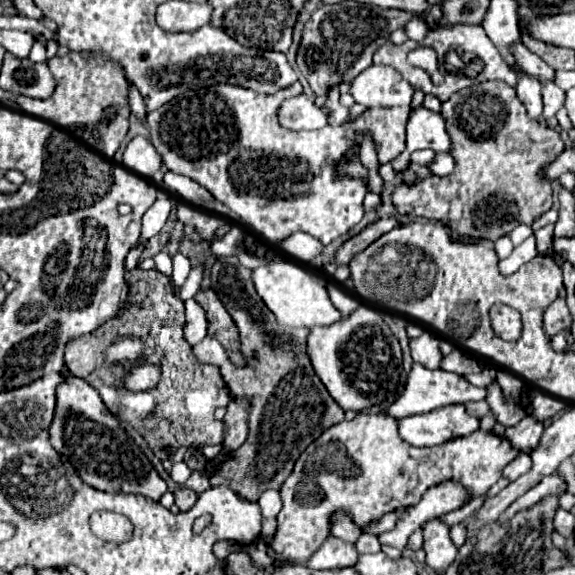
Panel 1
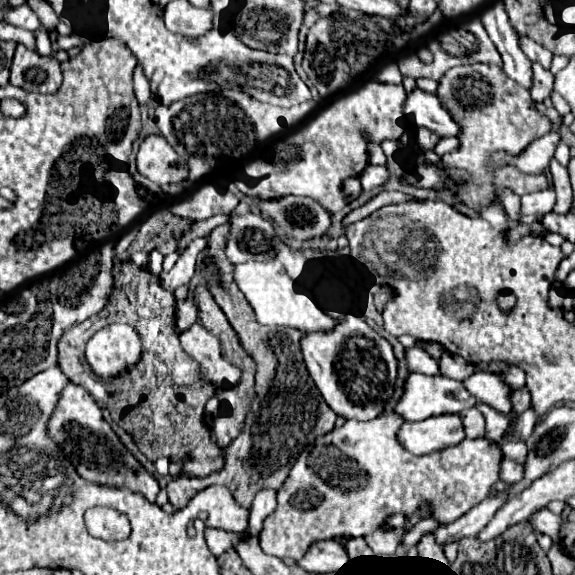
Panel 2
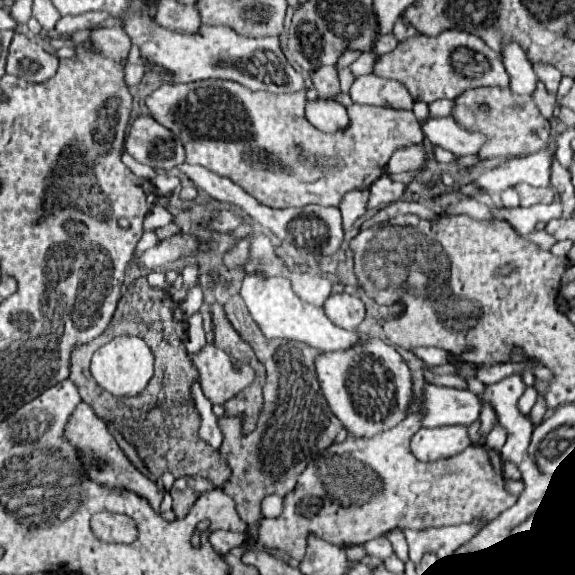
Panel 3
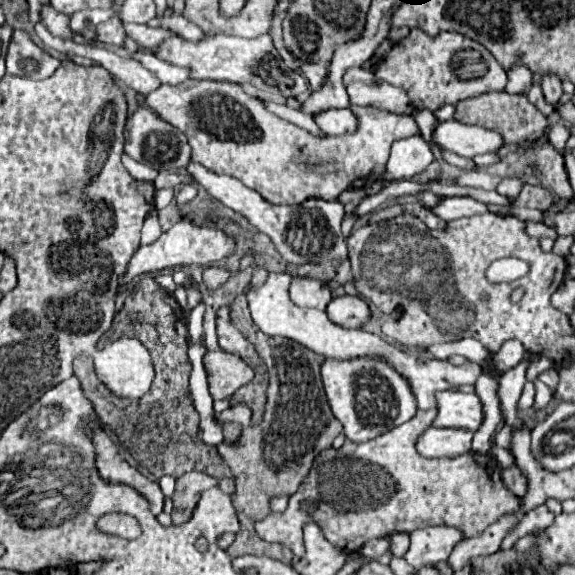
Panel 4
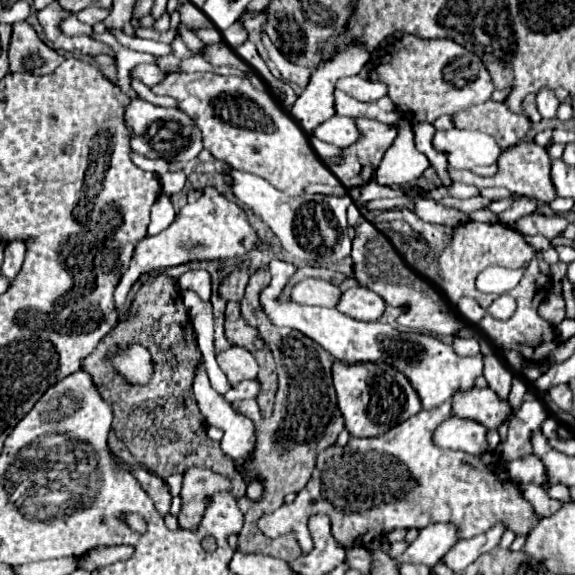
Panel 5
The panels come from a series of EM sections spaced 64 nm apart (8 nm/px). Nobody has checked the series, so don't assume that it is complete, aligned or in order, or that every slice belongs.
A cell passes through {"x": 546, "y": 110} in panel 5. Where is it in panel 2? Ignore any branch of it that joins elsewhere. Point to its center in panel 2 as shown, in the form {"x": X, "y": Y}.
{"x": 536, "y": 52}

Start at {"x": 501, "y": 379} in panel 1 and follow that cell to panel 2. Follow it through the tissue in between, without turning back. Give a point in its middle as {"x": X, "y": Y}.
{"x": 516, "y": 378}

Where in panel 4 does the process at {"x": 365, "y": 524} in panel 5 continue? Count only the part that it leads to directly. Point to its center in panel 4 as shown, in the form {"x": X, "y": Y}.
{"x": 365, "y": 491}

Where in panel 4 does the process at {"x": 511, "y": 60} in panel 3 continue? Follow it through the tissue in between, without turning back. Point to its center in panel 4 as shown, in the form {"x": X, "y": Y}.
{"x": 520, "y": 79}

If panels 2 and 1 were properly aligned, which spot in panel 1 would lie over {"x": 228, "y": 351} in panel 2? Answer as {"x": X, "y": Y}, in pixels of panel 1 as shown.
{"x": 239, "y": 357}

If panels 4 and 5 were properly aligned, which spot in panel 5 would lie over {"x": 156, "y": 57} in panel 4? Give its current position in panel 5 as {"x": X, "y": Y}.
{"x": 161, "y": 52}

